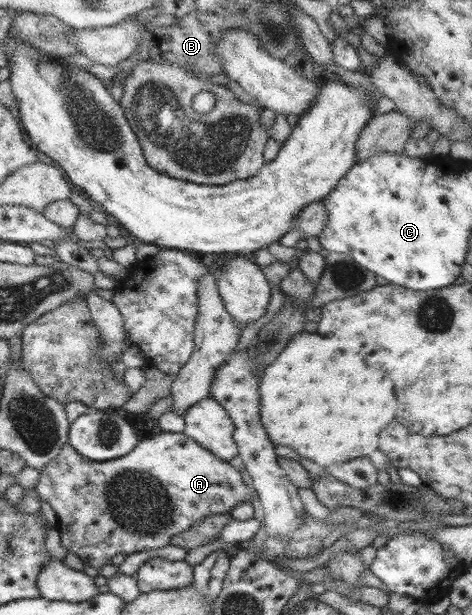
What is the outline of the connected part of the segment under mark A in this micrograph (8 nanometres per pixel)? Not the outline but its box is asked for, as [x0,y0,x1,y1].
[33,431,252,570]

